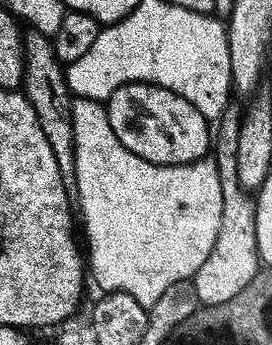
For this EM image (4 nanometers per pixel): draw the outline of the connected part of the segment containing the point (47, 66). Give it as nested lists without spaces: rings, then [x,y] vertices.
[[[28,30],[23,33],[22,43],[24,46],[23,94],[30,102],[30,106],[34,106],[34,114],[38,114],[38,126],[42,126],[42,134],[46,134],[46,142],[50,142],[50,150],[54,150],[54,162],[58,162],[62,182],[69,190],[75,189],[74,122],[72,121],[74,97],[68,88],[65,65],[61,64],[56,56],[51,36],[43,36],[40,32]]]

